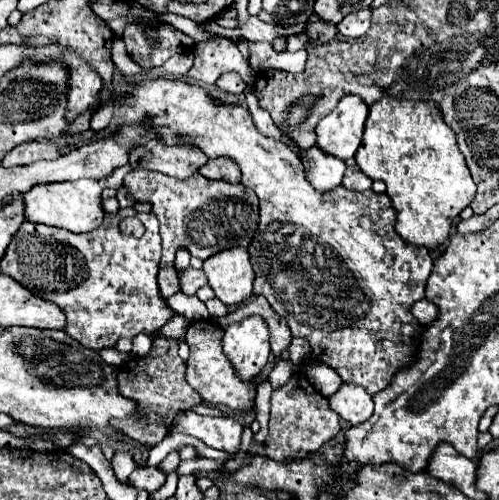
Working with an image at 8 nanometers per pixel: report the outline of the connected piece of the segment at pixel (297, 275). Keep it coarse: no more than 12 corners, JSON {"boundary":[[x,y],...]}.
{"boundary":[[145,79],[161,139],[259,197],[255,295],[371,395],[417,357],[433,269],[387,193],[303,163],[183,79]]}

